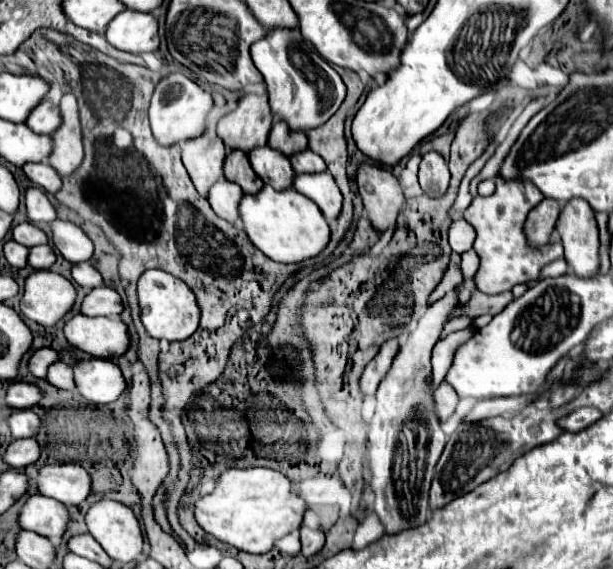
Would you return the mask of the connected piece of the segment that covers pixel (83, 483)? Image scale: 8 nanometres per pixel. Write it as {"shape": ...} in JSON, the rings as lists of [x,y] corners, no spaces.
{"shape":[[[46,464],[38,470],[36,486],[42,496],[78,506],[90,494],[90,476],[78,464]]]}

